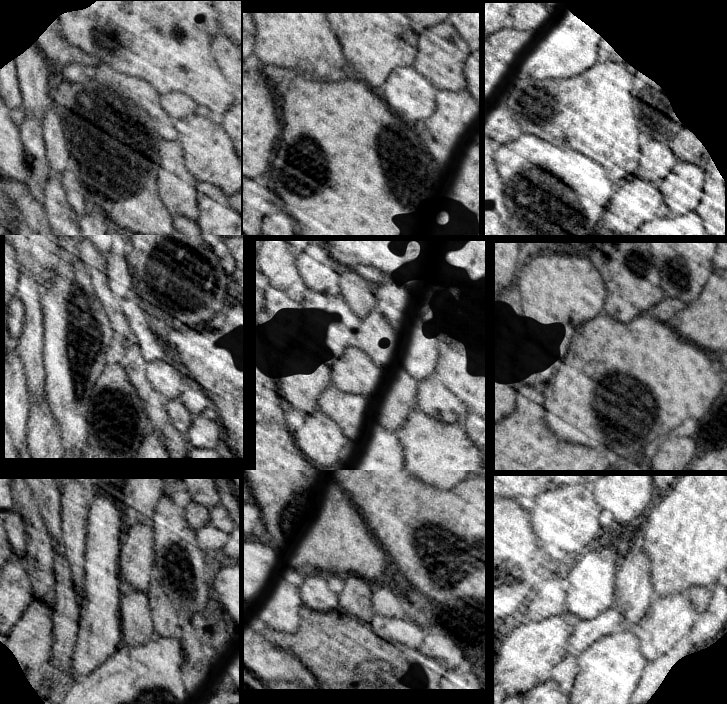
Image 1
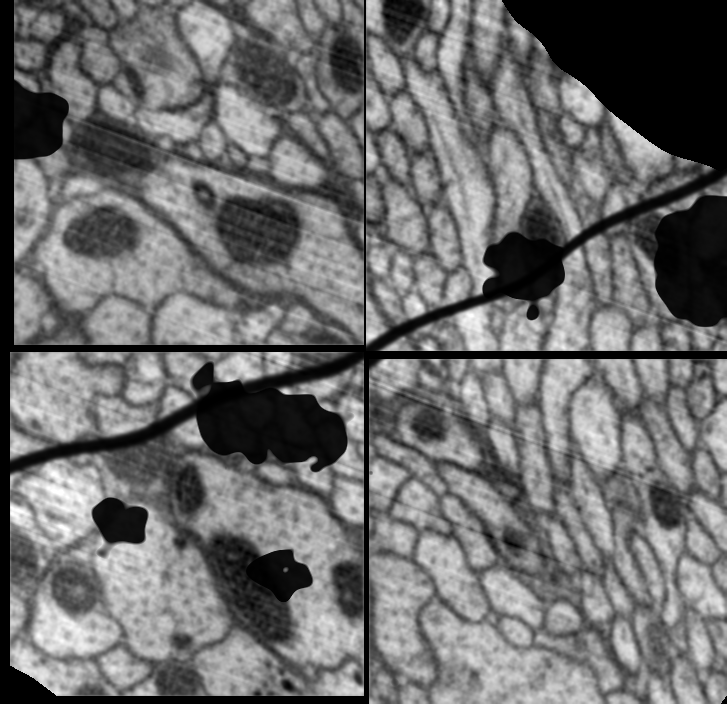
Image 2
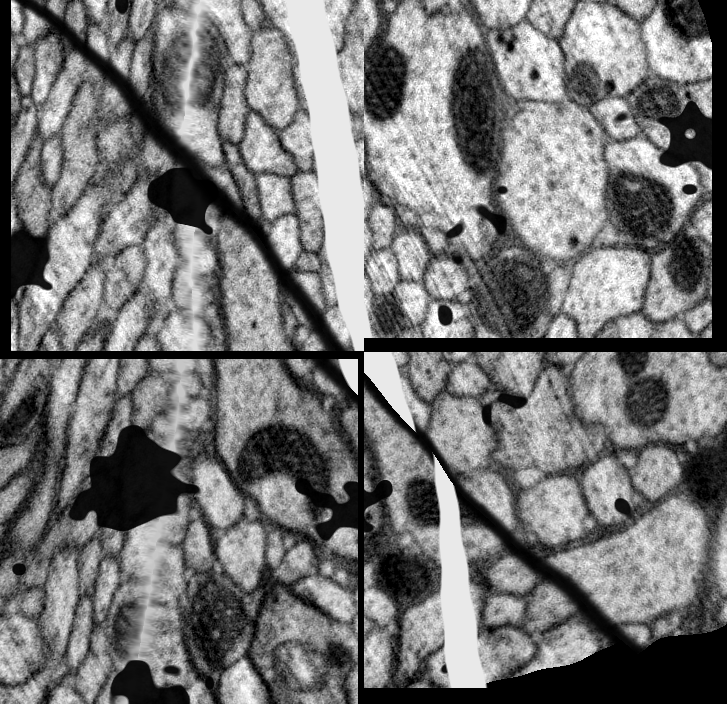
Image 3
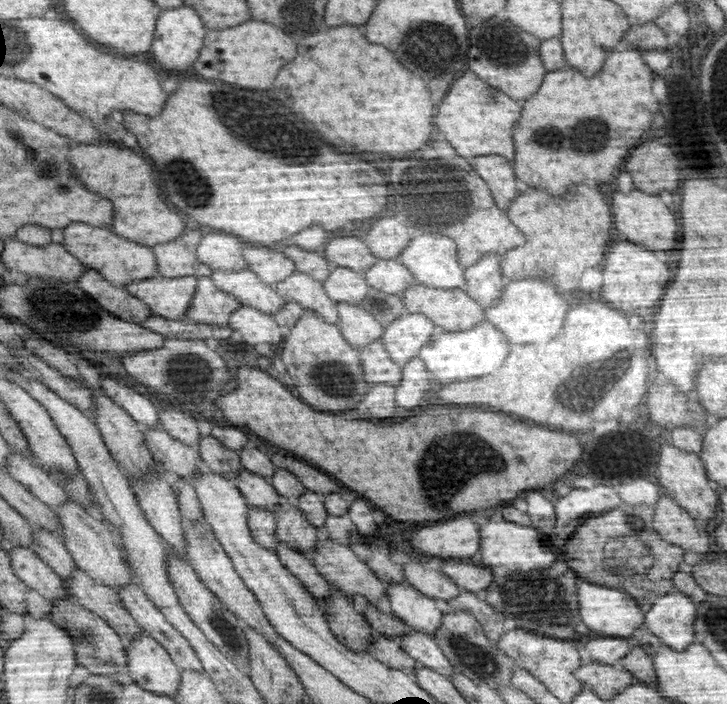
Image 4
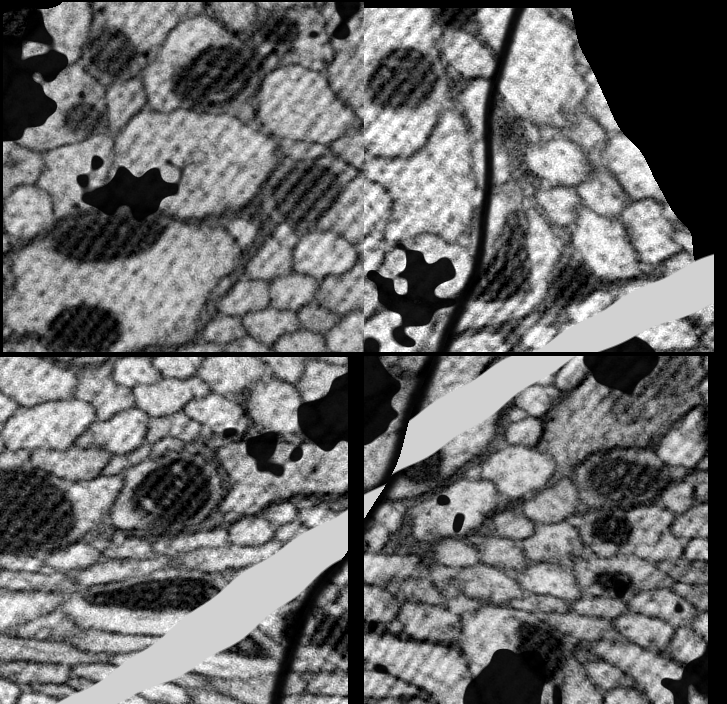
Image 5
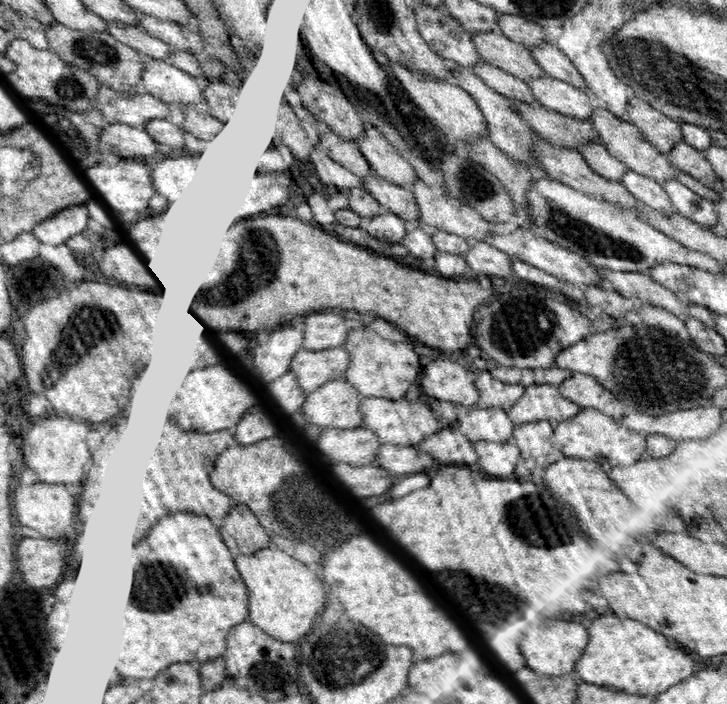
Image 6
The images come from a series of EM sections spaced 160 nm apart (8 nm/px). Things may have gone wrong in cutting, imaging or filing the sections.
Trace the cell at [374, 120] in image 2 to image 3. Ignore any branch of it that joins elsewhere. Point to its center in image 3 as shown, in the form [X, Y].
[109, 573]

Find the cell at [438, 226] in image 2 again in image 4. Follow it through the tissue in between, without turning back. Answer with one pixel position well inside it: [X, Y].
[301, 568]

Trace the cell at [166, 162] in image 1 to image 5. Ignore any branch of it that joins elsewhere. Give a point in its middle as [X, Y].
[76, 463]

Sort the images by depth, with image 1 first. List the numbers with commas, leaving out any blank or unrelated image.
1, 5, 6, 3, 4, 2

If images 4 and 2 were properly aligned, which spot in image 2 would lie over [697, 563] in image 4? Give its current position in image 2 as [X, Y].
[100, 24]

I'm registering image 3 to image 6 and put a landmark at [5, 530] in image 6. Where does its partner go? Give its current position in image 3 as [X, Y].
[645, 512]

